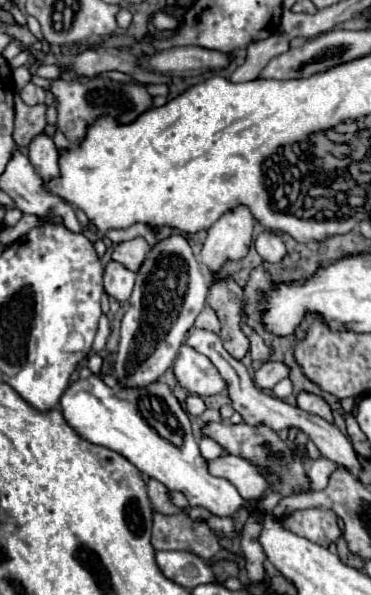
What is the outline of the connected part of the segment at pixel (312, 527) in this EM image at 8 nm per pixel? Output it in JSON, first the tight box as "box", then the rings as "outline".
{"box":[282,509,340,547],"outline":[[[306,509],[296,511],[290,517],[282,519],[284,527],[292,533],[310,539],[322,547],[328,547],[332,541],[340,537],[340,527],[336,521],[336,513],[330,509]]]}

